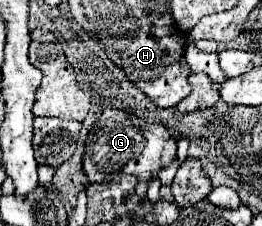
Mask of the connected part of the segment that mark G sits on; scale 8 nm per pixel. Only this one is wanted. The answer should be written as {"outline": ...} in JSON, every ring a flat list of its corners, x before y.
{"outline":[[106,109,100,119,90,127,84,153,84,173,90,183,106,183,118,179,118,175,134,175,138,179,138,195,146,197,150,179,158,177,158,171,168,167,176,159,176,139,166,127,158,123,146,123,128,111]]}

